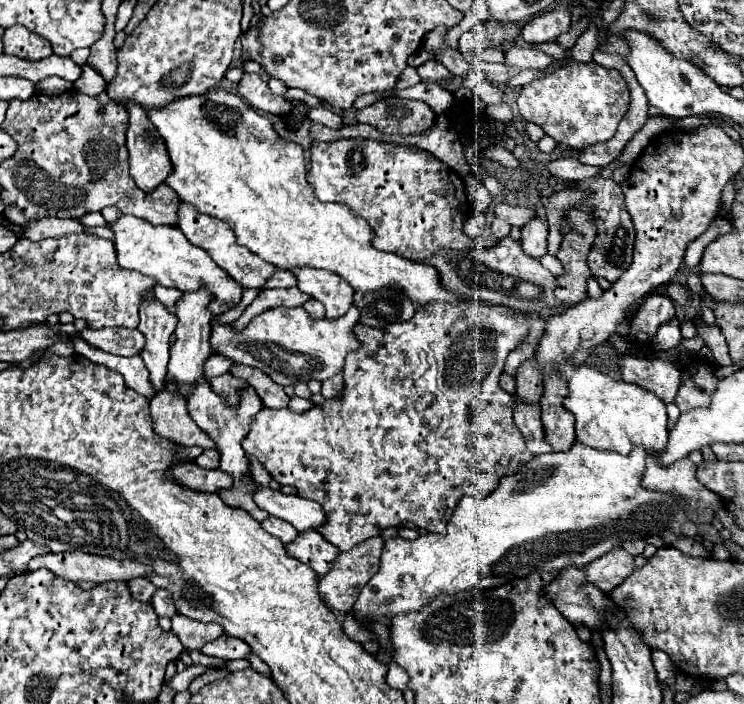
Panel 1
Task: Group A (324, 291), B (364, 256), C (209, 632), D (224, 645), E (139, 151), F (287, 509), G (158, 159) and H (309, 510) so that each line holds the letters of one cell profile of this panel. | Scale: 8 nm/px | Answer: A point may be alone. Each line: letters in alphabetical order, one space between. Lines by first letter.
A
B
C
D
E G
F H

